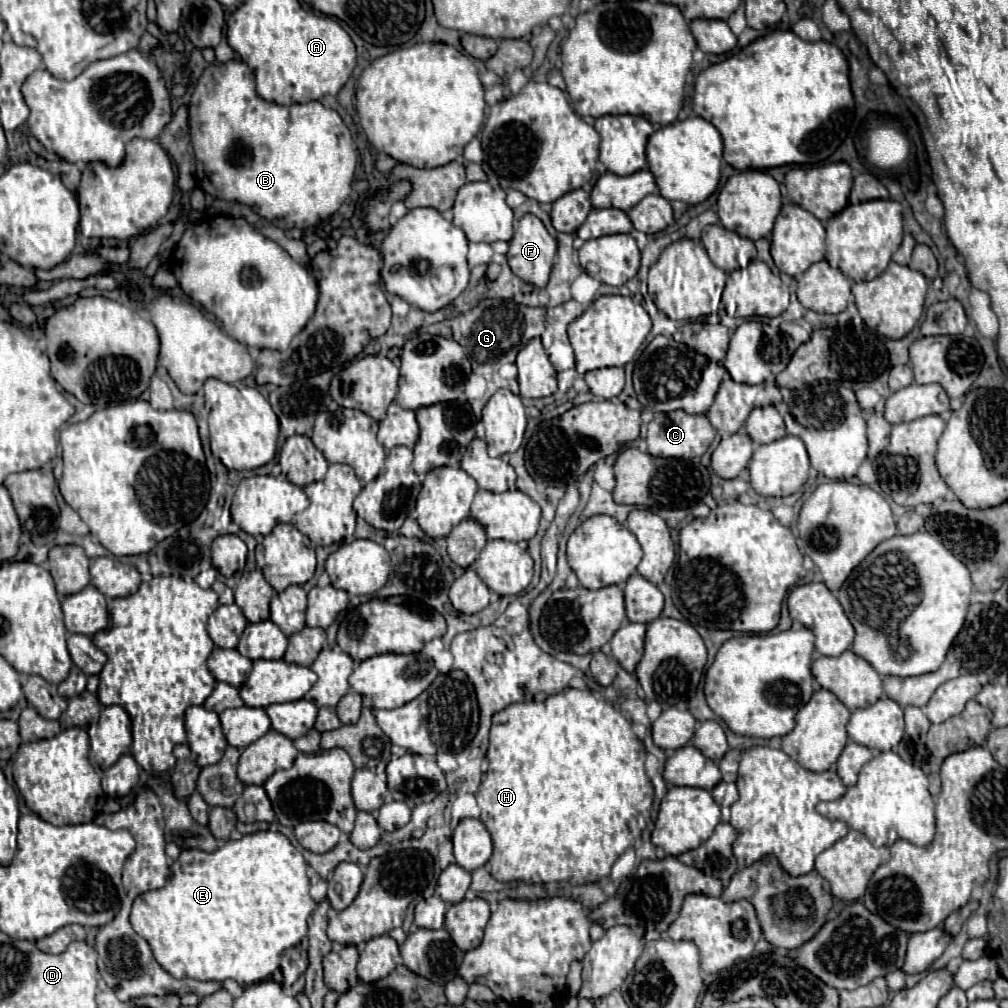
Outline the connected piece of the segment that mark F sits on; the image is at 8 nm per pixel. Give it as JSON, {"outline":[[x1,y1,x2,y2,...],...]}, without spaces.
{"outline":[[526,214,510,240,506,254,510,270,538,288,548,284,552,262,556,256,556,240,548,234,542,220,534,214]]}

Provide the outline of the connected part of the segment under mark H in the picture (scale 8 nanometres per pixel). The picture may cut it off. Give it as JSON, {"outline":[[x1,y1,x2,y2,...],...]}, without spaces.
{"outline":[[566,688,564,692,552,694,546,700,524,700,506,706,504,710,496,712,492,716,492,728,490,728,490,744,488,744,488,770,484,774,484,780,478,790,478,806,482,808,480,820,488,828,494,840,494,854,490,858,492,866,492,876,500,882,512,882,512,880,522,880,522,882,536,882,536,874,542,882,570,882,570,884,584,884,588,880,596,882,600,878,606,878,610,874,612,864,616,858,630,846,634,846,636,838,640,838,642,831,650,821,651,807,654,798,654,790,646,770,644,770,644,760,646,752,640,740,632,732,630,720,612,704,596,698,590,690,574,690]]}

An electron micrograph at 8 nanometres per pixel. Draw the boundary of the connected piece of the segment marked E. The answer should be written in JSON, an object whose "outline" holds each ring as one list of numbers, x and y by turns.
{"outline":[[256,832,240,840,228,840,214,852,184,850,170,866,166,886,134,900,130,924,148,940,156,962,170,976,220,982,232,978,248,986,274,974,280,968,282,952,296,946,306,934,306,922,316,908,308,892,306,870,308,862,302,852,280,832]]}

